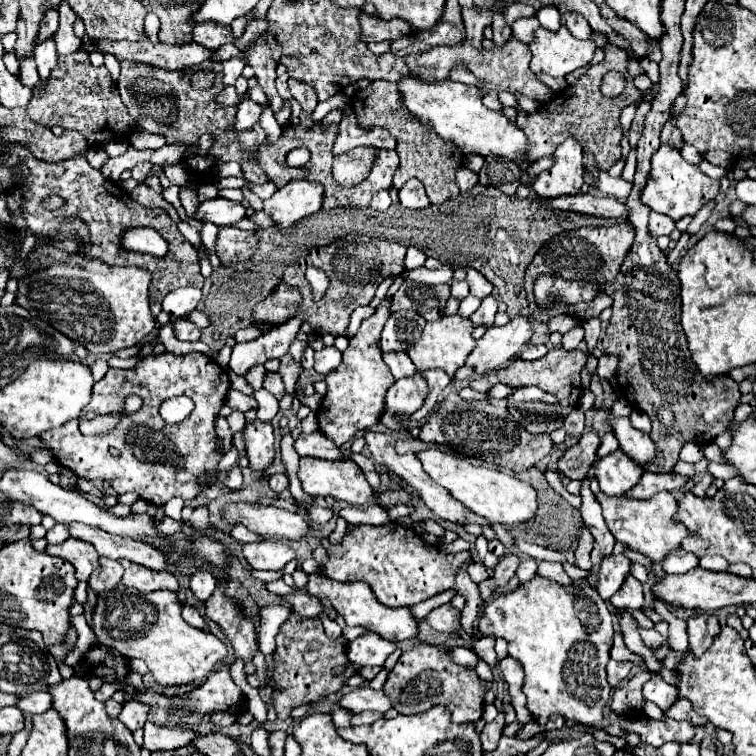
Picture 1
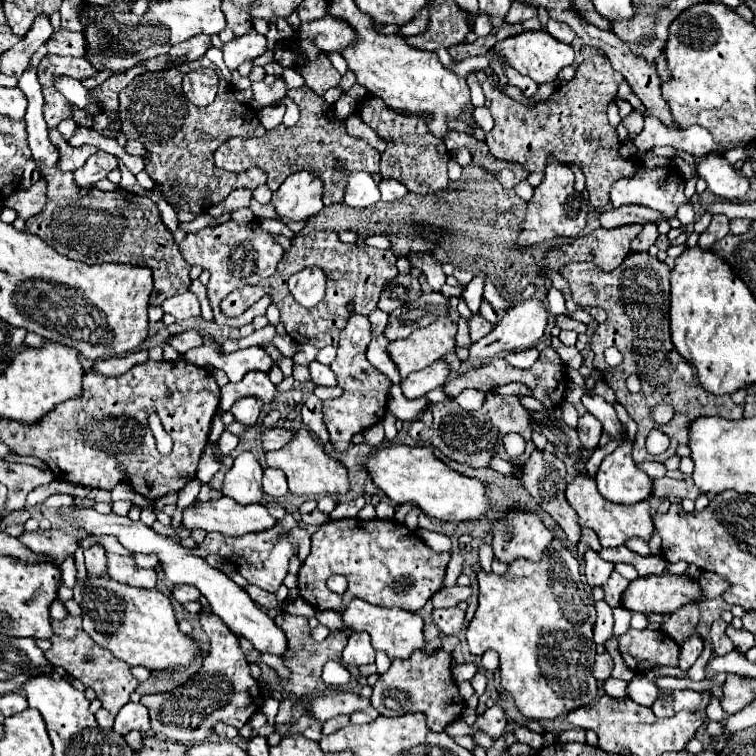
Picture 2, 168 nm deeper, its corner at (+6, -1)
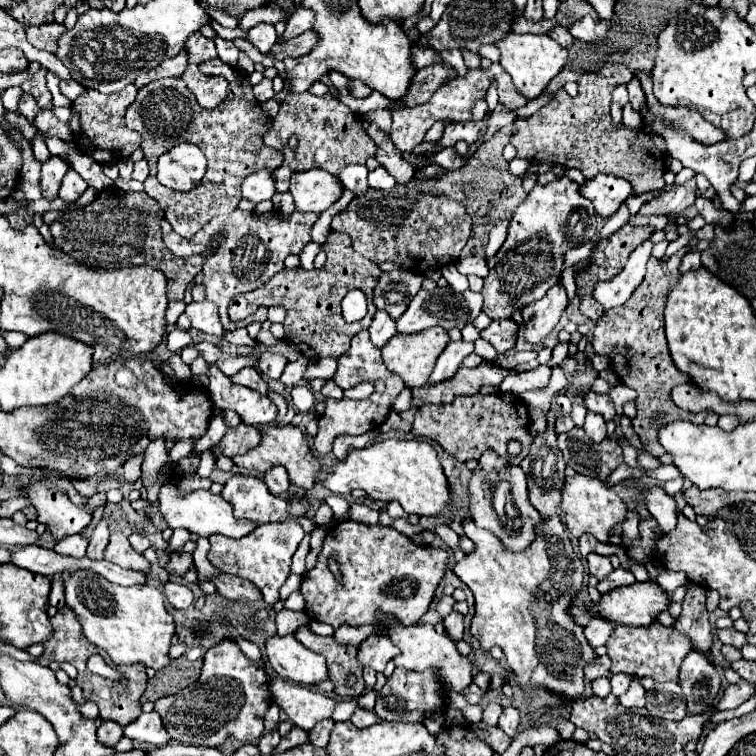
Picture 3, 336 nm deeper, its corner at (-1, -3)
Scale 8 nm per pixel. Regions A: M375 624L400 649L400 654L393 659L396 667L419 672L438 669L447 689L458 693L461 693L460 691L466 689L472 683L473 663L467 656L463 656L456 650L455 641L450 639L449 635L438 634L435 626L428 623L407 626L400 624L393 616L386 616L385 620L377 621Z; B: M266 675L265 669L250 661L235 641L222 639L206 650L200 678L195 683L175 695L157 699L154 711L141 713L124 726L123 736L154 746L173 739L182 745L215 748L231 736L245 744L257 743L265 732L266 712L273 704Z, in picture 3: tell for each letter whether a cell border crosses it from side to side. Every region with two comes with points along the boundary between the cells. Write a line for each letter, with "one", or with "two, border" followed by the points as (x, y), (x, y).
A: one
B: two, border (154, 710), (159, 716), (163, 728), (171, 738)

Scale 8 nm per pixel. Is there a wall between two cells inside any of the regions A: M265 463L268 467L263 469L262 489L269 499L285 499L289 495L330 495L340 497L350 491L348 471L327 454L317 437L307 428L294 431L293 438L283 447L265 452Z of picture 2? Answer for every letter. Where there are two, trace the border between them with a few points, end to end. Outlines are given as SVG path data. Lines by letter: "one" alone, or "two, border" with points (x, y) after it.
A: two, border (268, 467), (276, 467), (286, 476), (287, 488), (290, 494)

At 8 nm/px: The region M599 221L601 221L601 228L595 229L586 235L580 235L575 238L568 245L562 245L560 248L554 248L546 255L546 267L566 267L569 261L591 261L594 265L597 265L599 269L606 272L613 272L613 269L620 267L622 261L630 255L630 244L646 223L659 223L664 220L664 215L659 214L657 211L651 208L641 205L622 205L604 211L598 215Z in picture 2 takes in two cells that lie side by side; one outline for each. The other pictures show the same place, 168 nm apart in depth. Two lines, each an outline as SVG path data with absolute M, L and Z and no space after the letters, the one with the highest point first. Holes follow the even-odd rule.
M622 205L604 211L598 215L601 226L605 229L615 229L615 227L622 227L625 225L638 224L645 226L646 223L659 223L664 220L664 215L659 214L651 208L641 205Z
M631 224L615 229L595 229L580 235L568 245L554 248L546 255L546 267L566 267L569 261L591 261L599 269L613 272L630 255L630 244L643 230L642 225Z

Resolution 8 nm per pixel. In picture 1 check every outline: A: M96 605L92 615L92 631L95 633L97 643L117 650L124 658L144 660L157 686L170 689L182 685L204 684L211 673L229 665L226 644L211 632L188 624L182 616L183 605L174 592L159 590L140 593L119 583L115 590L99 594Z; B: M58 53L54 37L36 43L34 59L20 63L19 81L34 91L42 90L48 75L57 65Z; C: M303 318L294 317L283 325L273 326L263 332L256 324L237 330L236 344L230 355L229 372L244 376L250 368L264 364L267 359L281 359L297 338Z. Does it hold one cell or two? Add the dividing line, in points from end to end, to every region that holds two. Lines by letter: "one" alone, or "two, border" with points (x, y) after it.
A: one
B: two, border (34, 59), (39, 76), (39, 81), (34, 89)
C: two, border (263, 332), (252, 340), (236, 343)

